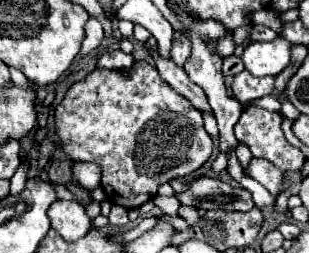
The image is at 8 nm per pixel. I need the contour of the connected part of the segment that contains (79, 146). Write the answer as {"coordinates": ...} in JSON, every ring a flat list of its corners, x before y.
{"coordinates":[[136,61,128,73,94,69,84,81,70,87,62,103,56,107,56,133,60,137,60,149,72,161,94,161,102,167,102,189,106,199,126,209,138,209,150,201,162,183,170,179,182,179,200,169,212,155,212,137,206,133,202,113,178,95,164,79,160,79,156,67,146,61]]}

